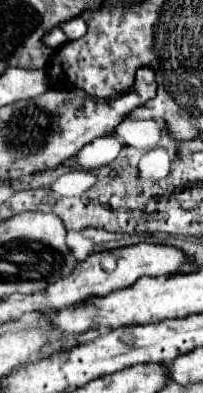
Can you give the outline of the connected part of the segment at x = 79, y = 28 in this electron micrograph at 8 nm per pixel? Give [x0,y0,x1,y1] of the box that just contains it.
[60,17,86,39]

